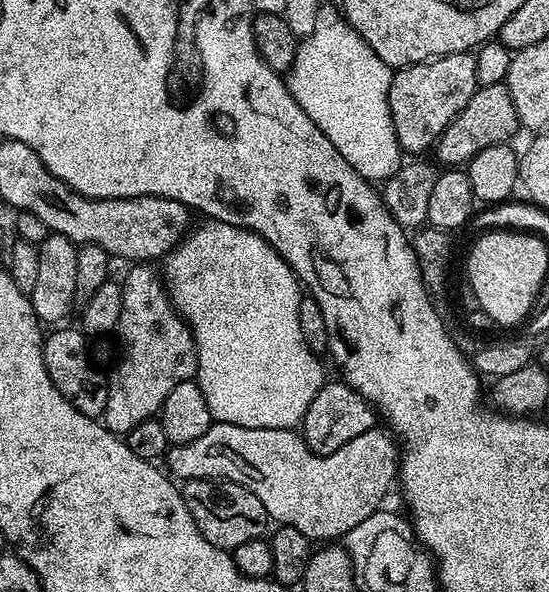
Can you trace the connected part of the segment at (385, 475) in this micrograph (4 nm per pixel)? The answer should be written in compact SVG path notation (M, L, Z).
M212 422L211 427L205 429L205 433L201 433L201 437L197 437L197 441L189 441L188 443L172 446L165 456L165 464L167 463L168 467L166 467L166 470L179 481L188 479L228 479L231 483L240 483L242 487L249 489L255 494L257 501L261 501L261 505L265 505L268 520L285 527L295 527L297 533L305 533L305 537L312 541L318 541L318 539L323 539L319 541L339 541L349 533L349 529L353 529L353 525L361 525L361 521L365 521L365 517L373 517L373 513L384 506L383 498L386 497L391 483L393 487L396 482L400 458L401 447L394 434L379 425L371 427L365 433L361 433L361 437L353 437L353 441L341 445L341 449L337 449L333 453L318 455L309 449L309 445L304 441L302 434L298 430L289 427L285 429L249 429L241 425Z

